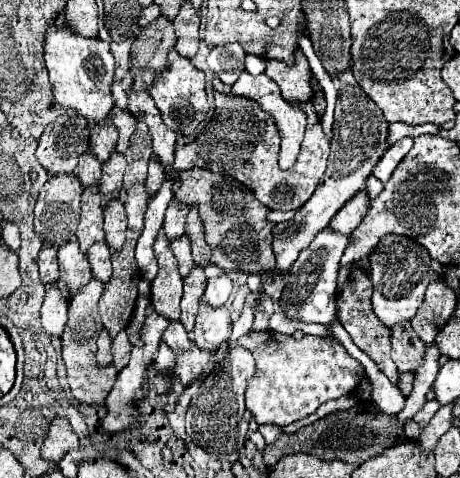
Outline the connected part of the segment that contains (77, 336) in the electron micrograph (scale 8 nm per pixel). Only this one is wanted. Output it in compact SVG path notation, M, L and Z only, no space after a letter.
M91 278L87 286L83 286L69 302L69 320L65 324L65 330L61 334L63 340L63 362L67 366L67 382L71 386L73 396L79 402L85 404L103 404L111 386L115 384L117 378L117 368L115 366L101 366L95 360L95 352L97 352L97 336L103 328L101 318L99 318L99 310L97 310L97 302L101 298L103 292L103 284L99 284L97 278Z

